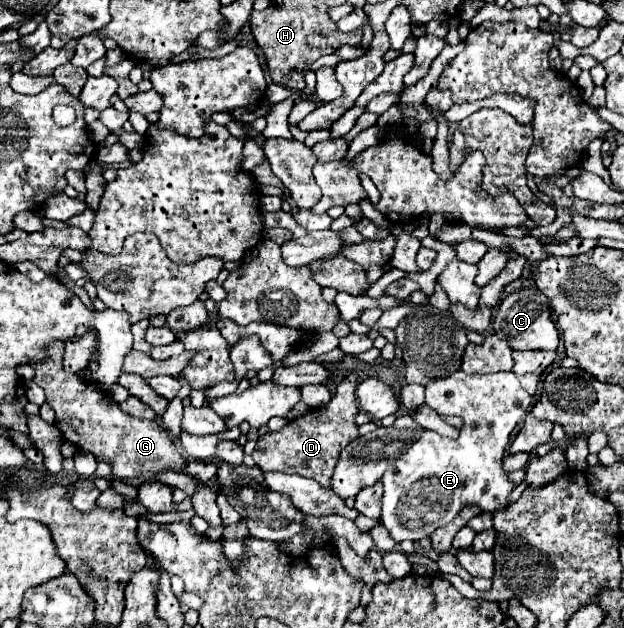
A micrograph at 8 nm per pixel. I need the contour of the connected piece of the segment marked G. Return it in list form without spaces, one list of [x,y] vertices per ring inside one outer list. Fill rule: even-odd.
[[[64,342],[52,344],[48,348],[48,358],[42,364],[34,364],[34,382],[46,392],[46,402],[56,412],[54,424],[60,428],[68,442],[72,442],[80,450],[92,452],[96,460],[110,462],[112,472],[118,480],[138,478],[146,472],[160,470],[184,472],[184,466],[188,464],[186,456],[178,450],[178,446],[172,442],[172,436],[158,422],[140,420],[124,414],[120,406],[94,384],[78,378],[76,374],[64,372],[62,356]]]

